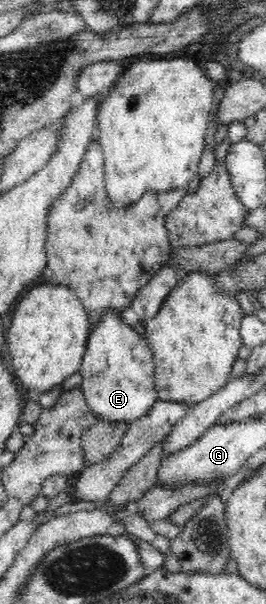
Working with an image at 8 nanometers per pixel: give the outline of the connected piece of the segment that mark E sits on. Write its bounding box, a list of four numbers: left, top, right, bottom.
[78,312,158,424]

